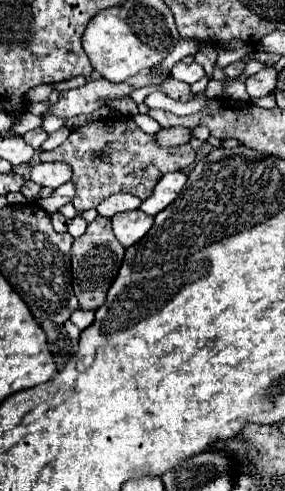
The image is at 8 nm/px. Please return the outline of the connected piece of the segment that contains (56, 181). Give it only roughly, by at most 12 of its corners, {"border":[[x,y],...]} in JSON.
{"border":[[38,162],[30,172],[32,182],[58,188],[72,170],[64,162]]}

